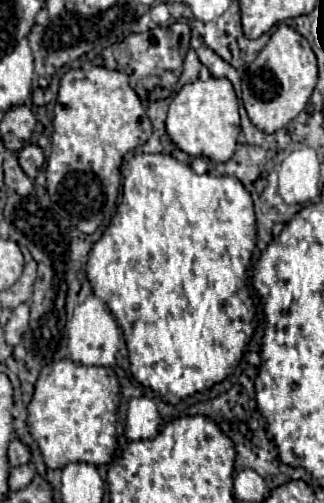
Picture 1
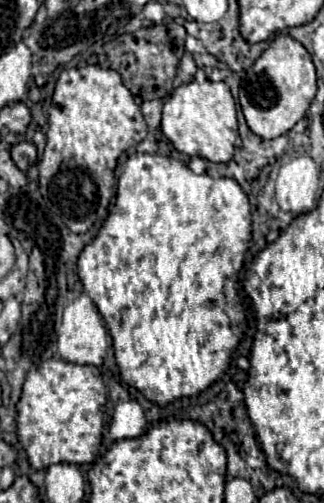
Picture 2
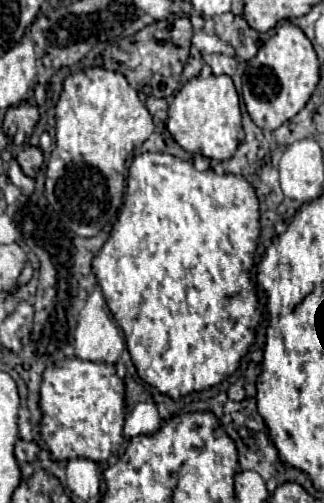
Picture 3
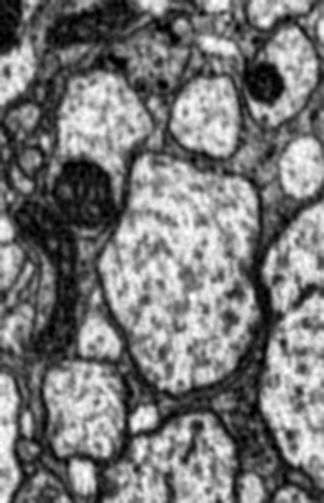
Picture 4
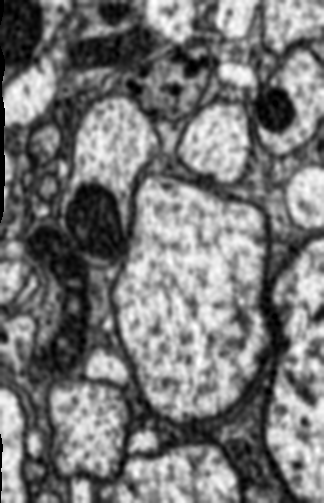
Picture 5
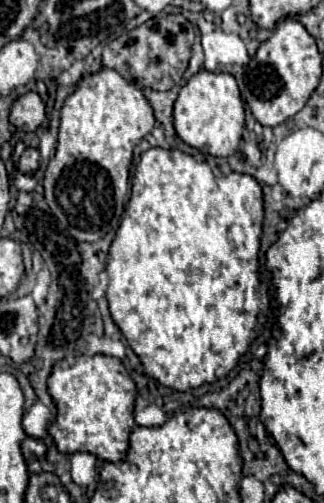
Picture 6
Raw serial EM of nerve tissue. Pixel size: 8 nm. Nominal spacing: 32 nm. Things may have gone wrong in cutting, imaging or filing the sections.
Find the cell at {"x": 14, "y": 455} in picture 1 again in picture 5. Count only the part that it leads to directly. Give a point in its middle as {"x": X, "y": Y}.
{"x": 34, "y": 472}

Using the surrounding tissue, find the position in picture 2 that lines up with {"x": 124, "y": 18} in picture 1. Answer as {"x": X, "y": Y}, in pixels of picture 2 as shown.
{"x": 119, "y": 16}

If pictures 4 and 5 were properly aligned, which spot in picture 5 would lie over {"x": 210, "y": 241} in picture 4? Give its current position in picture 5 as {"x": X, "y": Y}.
{"x": 213, "y": 267}

